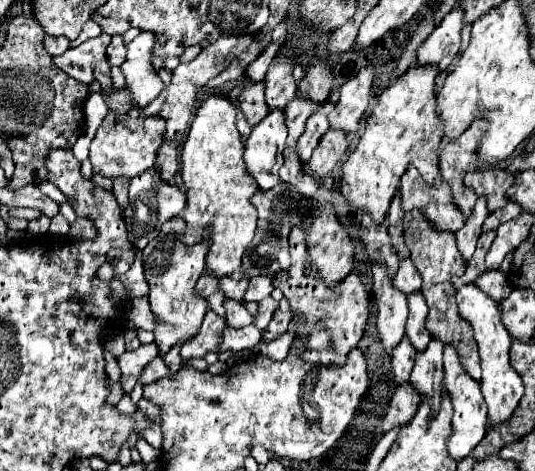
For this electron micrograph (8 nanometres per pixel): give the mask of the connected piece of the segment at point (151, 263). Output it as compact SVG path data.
M175 216L173 220L167 220L163 224L163 230L157 238L153 238L145 250L143 250L143 266L145 266L145 278L149 282L149 302L151 310L159 320L159 326L155 328L155 340L159 346L159 354L163 356L171 346L183 344L189 338L193 338L203 322L203 316L207 312L207 300L203 296L197 296L195 284L205 268L205 256L209 244L193 244L193 248L185 248L177 236L185 230L185 220Z

